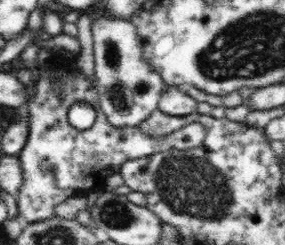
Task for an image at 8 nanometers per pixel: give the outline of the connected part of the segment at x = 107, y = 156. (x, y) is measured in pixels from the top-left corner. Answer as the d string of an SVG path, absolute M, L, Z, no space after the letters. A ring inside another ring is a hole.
M59 61L55 71L57 81L51 81L45 73L39 73L39 79L31 87L29 99L23 105L30 122L25 145L17 155L23 183L16 195L16 203L19 213L29 223L51 219L55 207L73 195L81 197L105 190L105 179L113 173L120 173L120 167L126 161L173 148L196 148L206 137L205 127L197 122L190 122L173 135L161 138L145 134L139 126L113 127L101 109L95 83L85 79L75 63ZM75 102L89 102L96 111L96 121L90 129L77 130L69 124L69 108ZM75 189L82 189L81 193Z

